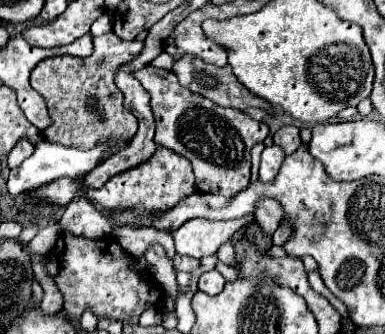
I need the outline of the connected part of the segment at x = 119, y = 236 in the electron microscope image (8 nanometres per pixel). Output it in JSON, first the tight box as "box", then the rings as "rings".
{"box":[114,227,176,259],"rings":[[[120,227],[120,229],[114,229],[114,237],[122,245],[122,249],[128,251],[130,255],[134,255],[134,258],[143,257],[146,249],[156,243],[160,243],[166,249],[168,259],[172,259],[176,255],[174,243],[172,243],[172,233],[156,231],[154,227],[142,227],[138,229]]]}

